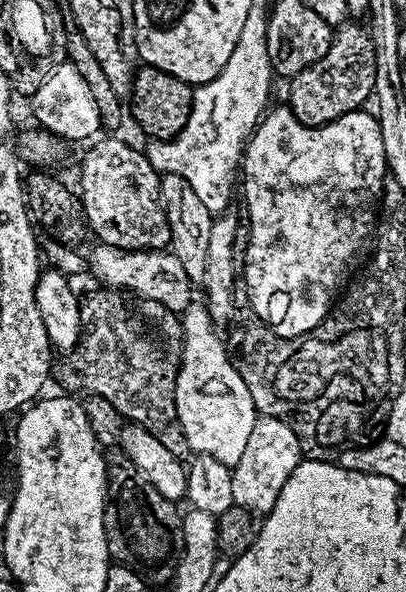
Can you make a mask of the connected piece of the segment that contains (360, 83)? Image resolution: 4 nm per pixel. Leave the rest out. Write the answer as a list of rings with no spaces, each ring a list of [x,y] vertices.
[[[349,20],[336,27],[327,56],[303,68],[287,86],[287,105],[305,126],[325,126],[339,116],[361,109],[375,88],[375,48],[368,29]]]

